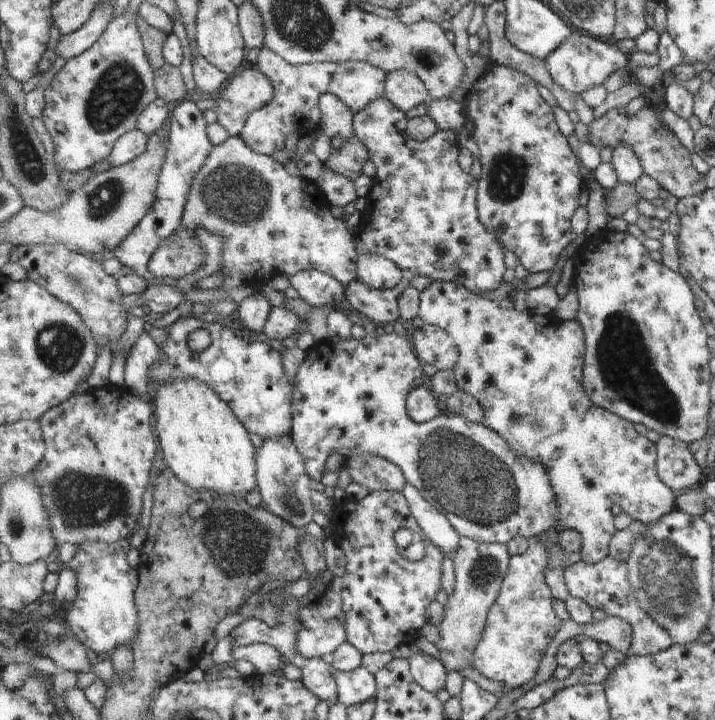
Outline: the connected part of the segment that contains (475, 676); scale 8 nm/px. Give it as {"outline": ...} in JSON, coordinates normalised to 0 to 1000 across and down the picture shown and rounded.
{"outline":[[[643,746],[641,761],[629,774],[635,789],[634,819],[625,826],[625,838],[621,840],[621,864],[611,871],[617,882],[611,900],[624,933],[636,931],[648,943],[656,943],[678,961],[691,965],[699,964],[701,950],[684,944],[660,926],[660,907],[671,892],[681,849],[694,836],[701,807],[709,794],[710,775],[710,763],[701,754],[671,754]]]}

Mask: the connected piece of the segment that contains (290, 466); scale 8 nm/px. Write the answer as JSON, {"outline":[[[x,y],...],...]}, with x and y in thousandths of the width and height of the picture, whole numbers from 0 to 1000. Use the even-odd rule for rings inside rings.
{"outline":[[[408,603],[368,611],[358,629],[361,681],[366,689],[366,700],[411,732],[425,735],[432,725],[438,725],[438,714],[443,708],[435,689],[436,664]]]}

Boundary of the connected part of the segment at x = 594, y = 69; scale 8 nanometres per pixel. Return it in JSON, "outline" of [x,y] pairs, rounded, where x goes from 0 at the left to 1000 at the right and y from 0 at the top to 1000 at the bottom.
{"outline":[[[801,40],[796,50],[761,81],[762,100],[776,117],[800,132],[811,132],[822,122],[842,118],[846,108],[860,97],[876,94],[885,97],[895,90],[912,93],[919,89],[920,81],[916,74],[908,75],[891,69],[883,74],[871,74],[855,58],[841,58],[832,51],[813,49]]]}

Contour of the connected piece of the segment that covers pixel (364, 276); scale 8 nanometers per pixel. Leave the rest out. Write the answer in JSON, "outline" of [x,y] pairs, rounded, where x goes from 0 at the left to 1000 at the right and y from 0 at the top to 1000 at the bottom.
{"outline":[[[516,350],[502,353],[499,372],[502,388],[531,403],[558,397],[565,385],[565,378],[548,361]]]}

